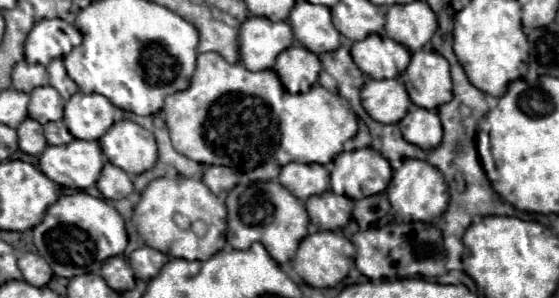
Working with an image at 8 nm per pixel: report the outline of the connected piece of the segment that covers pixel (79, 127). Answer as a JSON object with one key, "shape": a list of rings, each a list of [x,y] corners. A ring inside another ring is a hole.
{"shape":[[[76,93],[64,107],[64,125],[76,139],[100,139],[114,123],[116,107],[98,93]]]}

